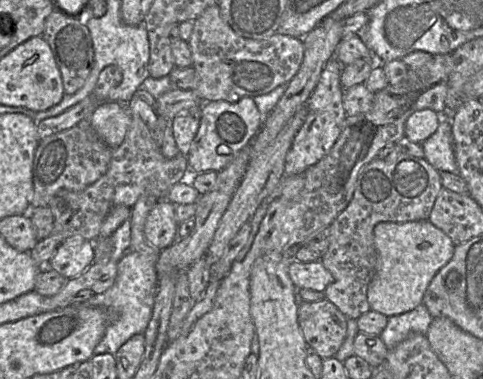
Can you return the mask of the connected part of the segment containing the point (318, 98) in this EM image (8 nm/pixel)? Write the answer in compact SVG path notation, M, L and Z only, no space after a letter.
M336 57L325 64L318 84L307 102L306 120L297 132L285 157L285 176L303 174L307 168L328 155L338 139L347 117L342 100L344 90L340 84L342 68L343 65Z

